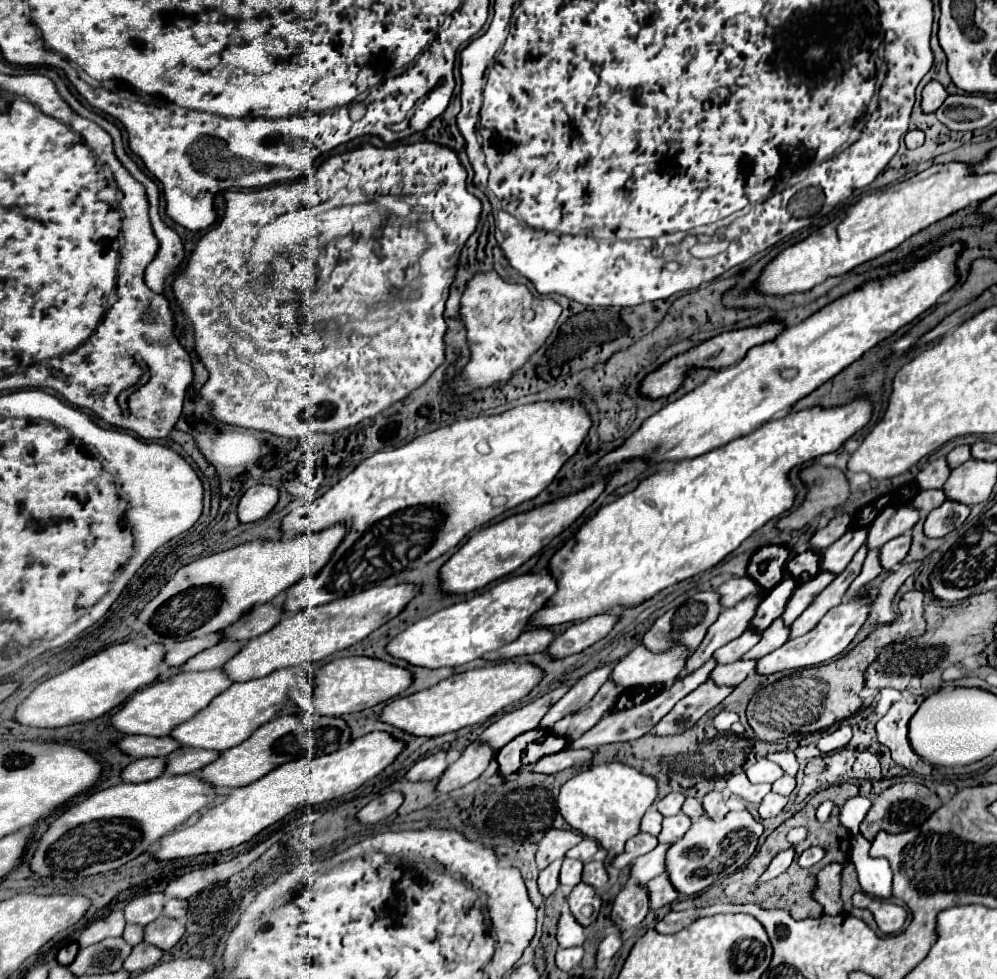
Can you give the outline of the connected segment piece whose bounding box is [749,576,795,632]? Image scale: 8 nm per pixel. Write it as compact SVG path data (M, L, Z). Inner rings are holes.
M791 576L783 578L771 592L767 592L767 596L763 596L763 602L759 602L759 610L755 612L755 618L751 618L751 626L753 630L765 630L775 618L779 618L785 610L787 600L791 598L795 590L795 582Z

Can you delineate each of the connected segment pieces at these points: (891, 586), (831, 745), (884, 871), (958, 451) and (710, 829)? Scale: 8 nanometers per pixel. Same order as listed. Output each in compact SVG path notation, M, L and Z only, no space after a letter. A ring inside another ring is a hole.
M901 564L897 570L893 570L883 580L879 592L869 602L869 618L867 618L867 624L857 632L857 638L849 644L849 648L853 648L855 644L859 644L873 630L871 626L887 624L887 622L895 620L897 610L893 610L893 598L895 598L899 586L913 574L913 570L915 570L915 564Z
M843 722L835 732L825 734L825 736L817 742L817 748L823 752L823 754L827 754L827 752L839 750L839 748L845 748L845 746L847 746L847 742L849 742L851 738L852 728L847 724L847 722Z
M863 834L851 838L851 862L857 868L859 884L865 894L879 900L887 900L893 896L891 894L893 872L889 868L889 862L885 858L869 856L869 840L865 840Z
M957 446L957 448L953 448L953 450L947 454L947 464L949 464L949 468L953 470L953 468L961 466L963 462L967 462L969 458L971 458L969 446Z
M747 810L729 812L721 820L701 816L697 822L693 822L685 836L679 842L671 844L671 848L667 850L667 876L671 878L671 884L681 894L691 896L737 872L753 856L761 832L763 826Z

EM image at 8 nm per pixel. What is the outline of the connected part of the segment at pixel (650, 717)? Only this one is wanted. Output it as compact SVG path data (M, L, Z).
M709 660L705 666L701 666L701 668L695 670L693 674L685 676L683 680L671 684L669 688L665 688L663 692L659 692L655 698L643 702L641 706L633 706L633 708L629 708L629 710L611 712L611 714L603 716L603 718L597 722L595 728L587 730L587 734L581 734L577 740L571 740L571 742L567 744L567 748L591 748L591 746L601 746L601 744L611 744L611 742L627 742L627 740L635 740L635 738L651 732L653 726L655 726L683 696L687 696L687 694L689 694L691 690L695 690L699 684L707 682L707 678L709 678L709 674L711 674L713 668L715 668L715 660Z

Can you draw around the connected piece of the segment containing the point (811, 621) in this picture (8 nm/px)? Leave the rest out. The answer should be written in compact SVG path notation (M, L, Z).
M861 546L853 560L849 562L849 566L835 576L835 580L811 602L811 606L807 606L807 610L789 626L789 638L797 638L797 636L803 636L807 634L811 628L817 626L817 622L835 606L841 604L843 596L845 596L845 590L849 588L849 584L855 580L855 576L859 574L861 566L863 566L863 560L867 556L867 546Z

